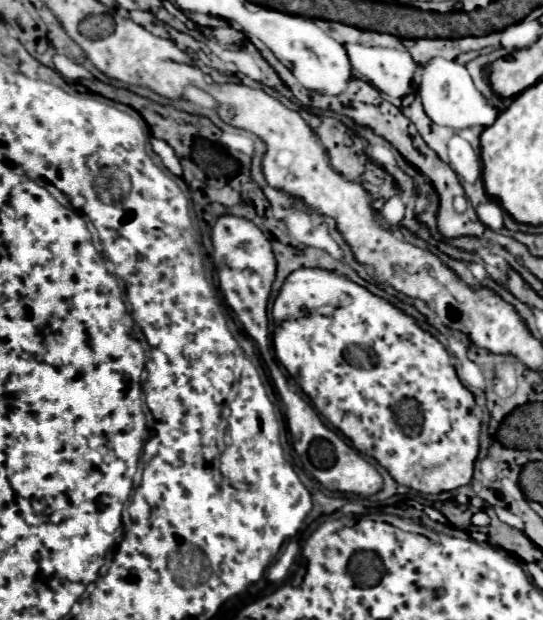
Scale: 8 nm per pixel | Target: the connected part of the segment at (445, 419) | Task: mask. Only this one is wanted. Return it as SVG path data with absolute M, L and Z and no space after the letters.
M298 269L290 273L290 277L284 281L274 305L272 305L272 319L274 319L274 351L278 361L286 367L290 377L302 387L303 393L306 393L314 407L342 433L342 435L352 441L353 447L360 453L376 459L400 485L412 487L414 491L420 493L442 493L442 491L452 491L456 487L468 485L472 479L472 469L474 461L478 457L478 435L480 435L480 419L472 413L474 409L474 397L472 393L460 383L452 357L448 351L440 345L438 339L434 339L430 333L424 333L412 317L406 313L398 311L392 307L388 301L368 293L364 287L348 281L346 277L338 273L330 273L324 269Z

